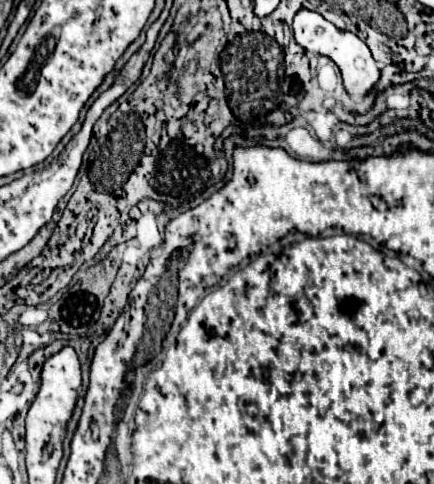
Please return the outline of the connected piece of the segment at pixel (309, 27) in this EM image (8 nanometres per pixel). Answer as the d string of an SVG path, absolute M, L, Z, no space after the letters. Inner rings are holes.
M301 10L301 12L295 14L293 32L295 32L297 44L303 46L305 50L317 52L317 54L327 54L327 56L333 58L333 62L339 66L339 70L343 74L343 82L345 82L345 88L347 88L349 96L357 98L357 94L359 94L363 98L363 96L367 96L375 90L375 84L379 82L379 76L381 76L379 66L377 66L375 58L371 56L371 50L367 48L367 44L363 40L359 40L355 34L339 32L321 14L309 12L309 10Z

